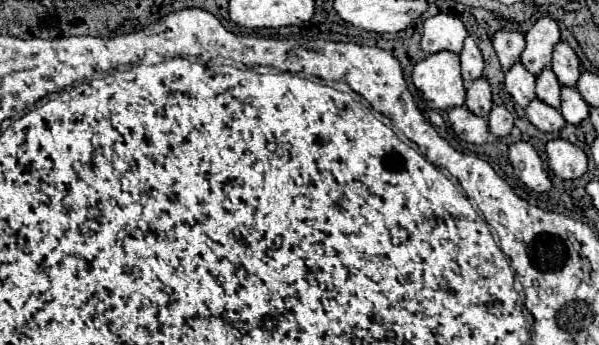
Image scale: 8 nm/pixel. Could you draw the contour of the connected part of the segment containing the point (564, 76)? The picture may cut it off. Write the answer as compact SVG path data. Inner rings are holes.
M559 42L555 46L551 68L553 68L561 86L573 88L577 84L577 80L579 80L579 58L567 42Z

